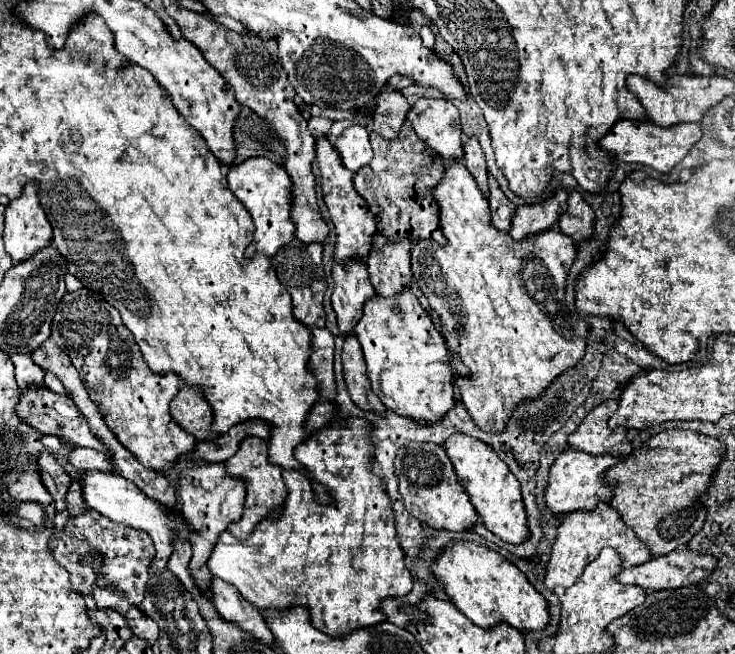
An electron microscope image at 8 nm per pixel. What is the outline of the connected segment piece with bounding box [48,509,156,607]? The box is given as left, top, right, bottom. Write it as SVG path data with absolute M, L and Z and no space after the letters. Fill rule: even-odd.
M88 509L76 517L70 517L64 525L62 533L54 533L48 541L48 549L52 551L54 559L70 573L70 583L74 591L80 595L92 595L92 587L104 587L114 585L118 591L124 593L124 597L130 601L130 605L140 605L144 601L146 581L148 581L148 565L154 559L154 543L150 535L146 535L140 529L134 529L124 523L114 523L106 517L102 517L98 511ZM102 555L104 565L100 569L92 567L92 557ZM76 557L82 557L82 561L76 561Z

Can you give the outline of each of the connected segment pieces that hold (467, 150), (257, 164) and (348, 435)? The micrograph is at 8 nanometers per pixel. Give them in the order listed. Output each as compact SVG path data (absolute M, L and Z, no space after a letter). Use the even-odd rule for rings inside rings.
M468 139L464 143L464 165L470 171L470 175L474 177L474 181L478 183L484 197L490 197L490 193L488 193L488 167L486 167L482 147L476 139Z
M252 157L240 165L232 165L228 171L228 187L244 203L256 227L250 247L246 247L248 259L252 259L256 253L274 257L284 245L288 245L294 239L296 227L290 217L292 183L290 183L290 175L280 165L272 163L266 157Z
M364 419L334 421L328 429L322 429L308 441L300 443L294 449L294 457L306 467L310 477L300 475L298 471L282 471L288 489L282 519L278 519L278 523L262 523L262 527L258 527L258 531L254 531L246 543L238 543L238 539L234 539L228 531L220 535L210 555L210 571L234 585L240 595L260 613L268 609L284 611L302 605L310 611L310 623L318 631L330 637L344 637L352 631L386 621L386 615L380 611L380 603L388 597L404 597L410 593L412 577L406 569L404 553L396 539L392 505L382 489L380 477L372 473L374 447L370 447L368 433L370 425ZM310 479L320 481L330 491L334 503L318 505Z

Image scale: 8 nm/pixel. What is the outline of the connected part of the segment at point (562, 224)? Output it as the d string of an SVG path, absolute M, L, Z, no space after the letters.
M576 191L570 193L568 211L558 221L558 229L578 243L592 239L594 235L594 211Z

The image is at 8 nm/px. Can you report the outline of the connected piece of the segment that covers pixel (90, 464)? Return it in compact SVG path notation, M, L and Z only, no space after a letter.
M76 447L68 455L68 463L72 463L78 471L86 471L86 469L94 469L94 467L98 467L102 471L114 471L110 465L110 459L106 459L100 451L94 451L94 449Z

